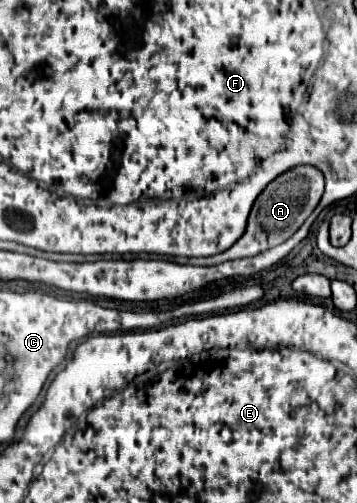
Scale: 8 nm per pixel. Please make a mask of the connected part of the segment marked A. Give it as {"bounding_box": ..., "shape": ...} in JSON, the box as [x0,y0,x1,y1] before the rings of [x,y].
{"bounding_box":[203,166,323,266],"shape":[[[295,166],[295,168],[287,170],[285,174],[277,176],[255,200],[253,210],[249,214],[245,234],[229,250],[225,250],[217,256],[211,256],[211,258],[203,258],[203,266],[213,266],[213,264],[221,264],[227,260],[237,260],[237,258],[247,258],[247,256],[257,256],[273,246],[283,244],[311,216],[311,212],[319,204],[321,196],[323,196],[321,170],[317,170],[313,166]]]}

